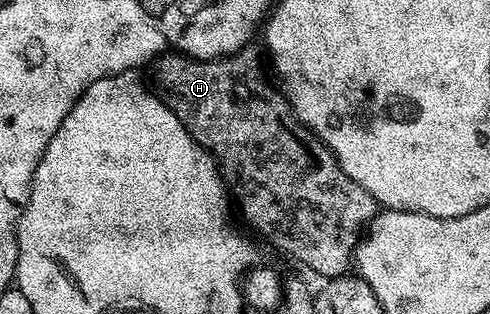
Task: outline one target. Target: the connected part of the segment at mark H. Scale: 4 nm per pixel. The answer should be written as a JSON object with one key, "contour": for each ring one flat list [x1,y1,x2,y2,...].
{"contour":[[253,45,243,47,233,55,226,55,224,59,191,59,189,56,180,53,166,53,160,56,151,67,154,83,152,86,155,88,155,94,161,102,167,105,167,109,171,109,171,113,175,113,175,117,179,117,179,121,187,129,187,133,191,133,193,140,200,147,204,147,216,159,217,168,221,171,221,178,224,179,226,187,231,192,236,206,237,203,241,206,242,217,263,238,270,239,283,254,290,255,295,262,302,263,307,270,314,271,317,275,325,275,323,277,326,280,344,276,354,262,357,244,360,243,362,235,365,234,369,224,372,223,374,217,379,213,379,204,375,201,375,197,371,197,371,193,367,193,367,189,363,189,363,185,351,181,351,177,347,177,347,173,343,173,343,169,337,164,337,159,329,152,328,147,309,128,298,121,291,109,291,105,271,82,267,71,267,76,265,76,265,71,261,68,261,59,263,63,262,52,260,50,257,52,255,48,256,46]]}

